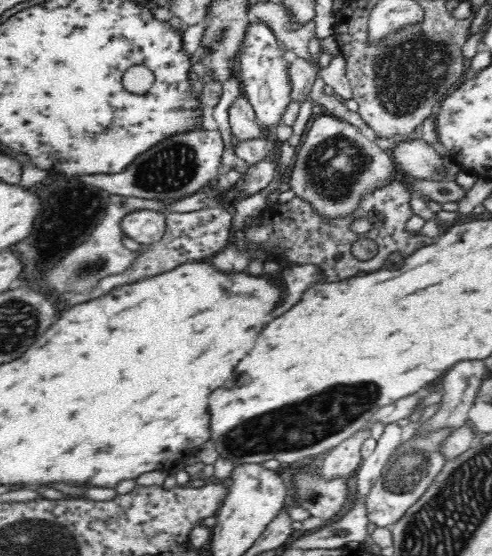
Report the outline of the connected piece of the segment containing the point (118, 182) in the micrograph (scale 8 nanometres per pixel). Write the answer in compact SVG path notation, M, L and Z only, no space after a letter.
M195 127L189 133L177 133L171 139L163 139L163 143L153 145L143 155L135 157L133 163L130 163L123 171L119 173L95 173L93 175L75 175L75 177L65 177L65 179L81 179L87 185L95 185L99 189L105 189L109 193L122 195L125 197L138 197L141 199L159 200L169 202L175 199L181 199L183 196L189 196L201 191L204 186L217 175L217 168L221 165L221 156L224 146L221 135L218 130L207 130L202 127Z

